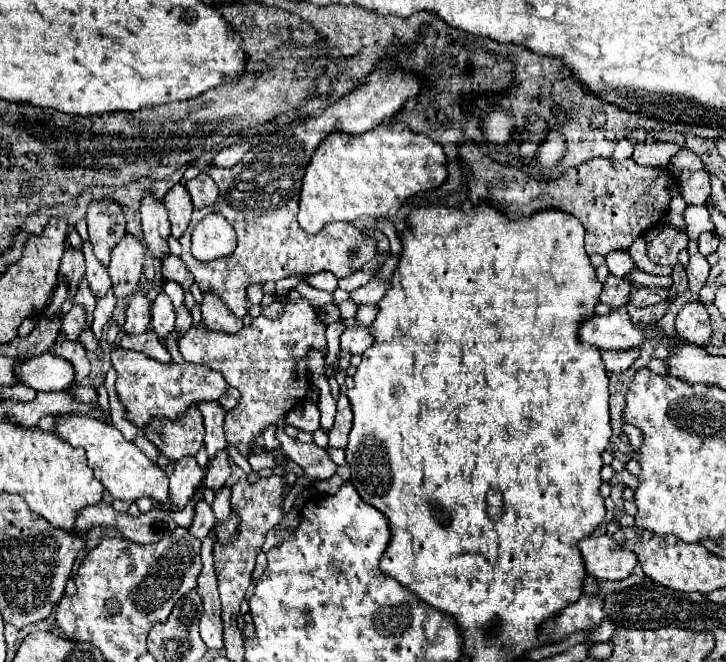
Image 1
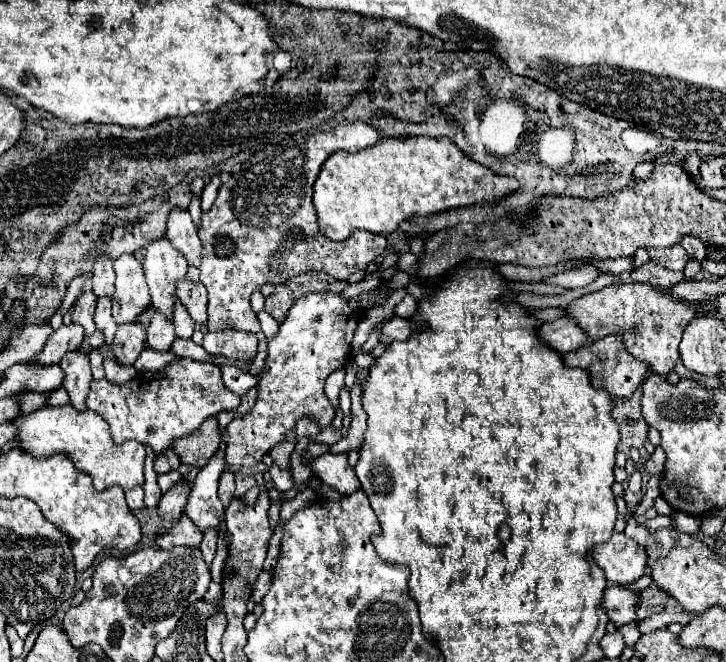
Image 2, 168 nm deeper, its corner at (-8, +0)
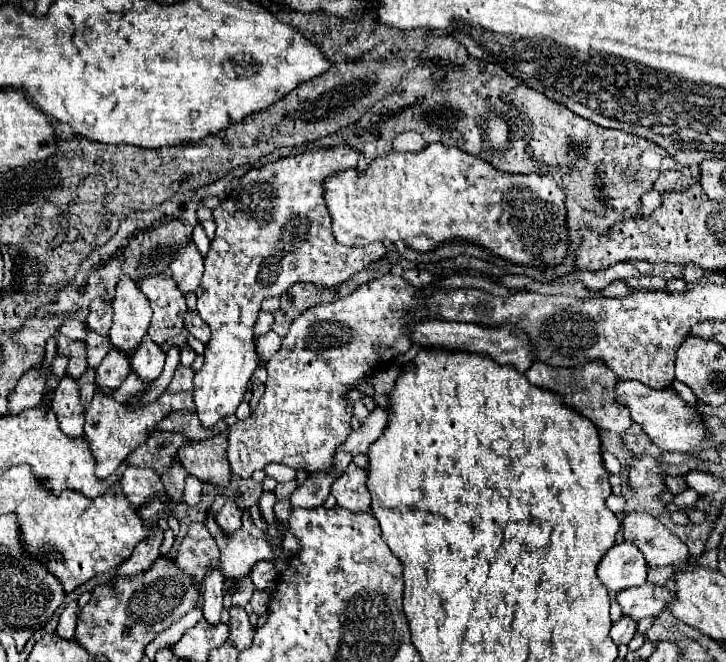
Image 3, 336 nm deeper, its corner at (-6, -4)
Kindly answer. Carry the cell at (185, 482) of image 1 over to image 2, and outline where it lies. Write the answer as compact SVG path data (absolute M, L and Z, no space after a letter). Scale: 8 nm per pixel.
M182 478L168 492L162 494L162 498L158 502L158 516L162 520L176 522L176 518L180 518L184 506L188 504L188 494L190 494L190 482L186 478Z

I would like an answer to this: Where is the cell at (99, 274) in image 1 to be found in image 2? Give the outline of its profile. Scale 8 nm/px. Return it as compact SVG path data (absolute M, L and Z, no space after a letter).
M100 296L98 298L94 322L96 322L96 328L100 328L104 332L106 344L110 344L114 334L116 334L116 322L112 320L112 298L110 296Z

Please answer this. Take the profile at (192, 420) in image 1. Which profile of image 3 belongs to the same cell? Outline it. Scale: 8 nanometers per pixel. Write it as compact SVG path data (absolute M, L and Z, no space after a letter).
M214 436L204 442L188 442L178 452L180 464L188 474L196 476L200 482L212 482L218 488L230 484L230 464L226 460L228 436Z

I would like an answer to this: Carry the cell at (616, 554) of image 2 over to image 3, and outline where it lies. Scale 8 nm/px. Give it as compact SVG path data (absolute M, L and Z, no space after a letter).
M620 542L608 550L598 564L598 578L610 594L642 586L646 582L646 560L632 542Z

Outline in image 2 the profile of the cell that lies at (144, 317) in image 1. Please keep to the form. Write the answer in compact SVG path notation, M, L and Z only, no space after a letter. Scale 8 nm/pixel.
M142 322L120 324L114 336L114 354L118 364L134 364L146 344L146 326Z

